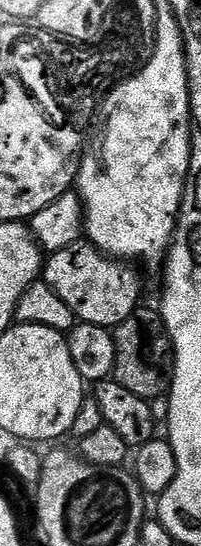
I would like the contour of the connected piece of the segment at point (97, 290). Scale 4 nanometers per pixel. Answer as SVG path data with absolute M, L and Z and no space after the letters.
M78 241L72 246L67 246L65 250L55 251L49 258L52 259L49 262L47 259L42 266L43 281L74 311L80 322L115 328L132 317L141 305L140 282L136 279L135 272L128 267L131 265L97 250L95 246Z

